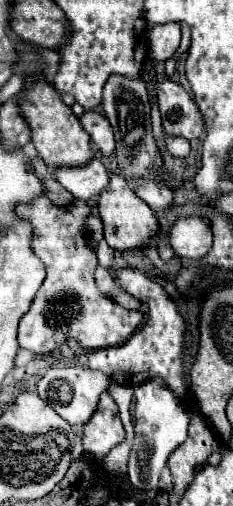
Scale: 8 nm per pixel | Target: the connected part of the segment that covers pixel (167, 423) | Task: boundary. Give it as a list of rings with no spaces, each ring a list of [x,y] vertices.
[[[146,381],[134,387],[136,407],[134,407],[134,443],[128,457],[128,481],[138,489],[154,489],[158,485],[160,473],[170,457],[170,453],[180,447],[188,433],[188,423],[200,411],[188,411],[172,391],[168,391],[158,381]]]

